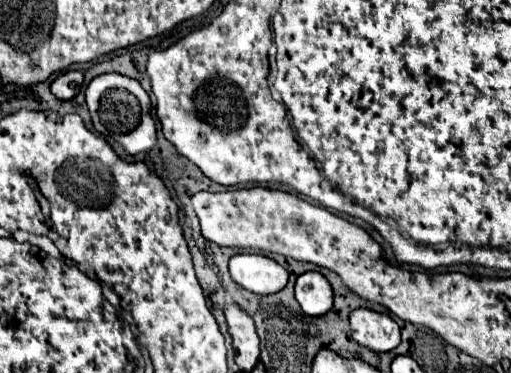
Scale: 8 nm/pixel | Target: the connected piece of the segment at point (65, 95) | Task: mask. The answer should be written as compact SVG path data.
M67 71L63 75L59 75L53 83L51 83L51 93L57 99L73 99L79 93L79 87L83 83L83 73L81 71Z

